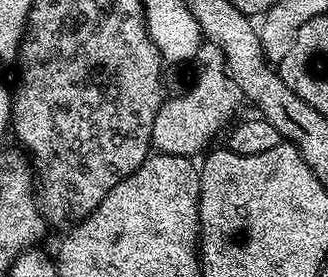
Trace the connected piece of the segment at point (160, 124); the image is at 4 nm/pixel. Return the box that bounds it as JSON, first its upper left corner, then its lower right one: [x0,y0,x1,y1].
[151,45,241,158]

